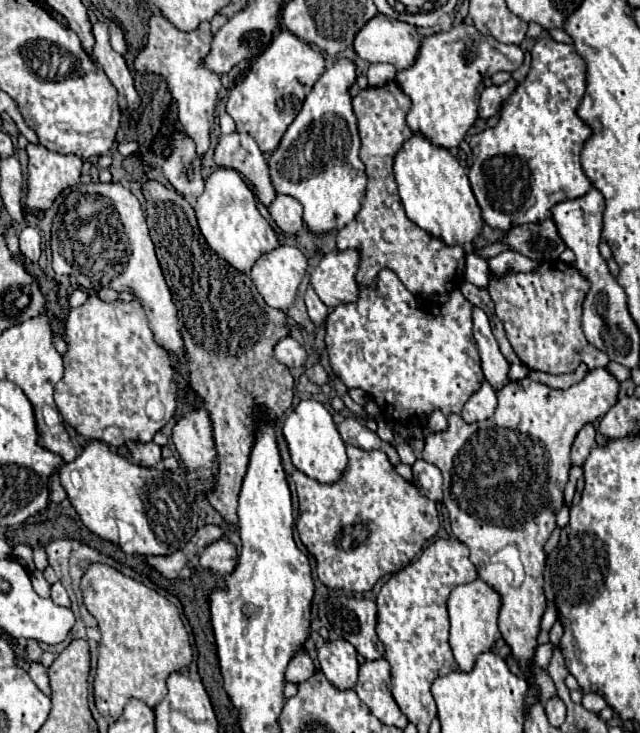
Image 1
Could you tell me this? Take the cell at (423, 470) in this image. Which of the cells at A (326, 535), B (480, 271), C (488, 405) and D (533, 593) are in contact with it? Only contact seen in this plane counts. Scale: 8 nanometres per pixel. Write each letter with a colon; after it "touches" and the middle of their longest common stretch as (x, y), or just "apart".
A: touches (421, 493)
B: apart
C: apart
D: touches (441, 474)

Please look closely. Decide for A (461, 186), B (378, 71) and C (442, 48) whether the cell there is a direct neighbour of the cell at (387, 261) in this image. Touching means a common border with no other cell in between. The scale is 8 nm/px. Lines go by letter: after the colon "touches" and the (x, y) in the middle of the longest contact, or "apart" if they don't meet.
A: touches (405, 211)
B: touches (381, 85)
C: touches (409, 107)

